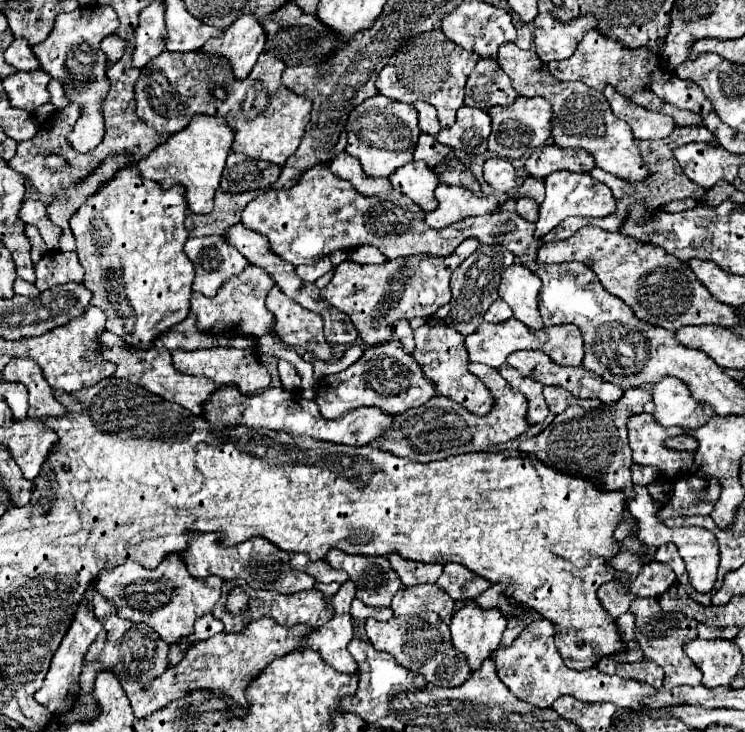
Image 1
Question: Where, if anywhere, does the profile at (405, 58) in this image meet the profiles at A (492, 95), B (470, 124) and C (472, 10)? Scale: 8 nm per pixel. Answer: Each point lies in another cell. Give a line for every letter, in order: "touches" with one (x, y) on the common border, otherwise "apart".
A: touches (467, 80)
B: touches (454, 119)
C: touches (459, 45)

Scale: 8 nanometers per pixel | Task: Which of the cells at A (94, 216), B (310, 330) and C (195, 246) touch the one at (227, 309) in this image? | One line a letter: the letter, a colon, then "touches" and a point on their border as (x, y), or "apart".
A: touches (190, 302)
B: touches (267, 306)
C: touches (222, 283)

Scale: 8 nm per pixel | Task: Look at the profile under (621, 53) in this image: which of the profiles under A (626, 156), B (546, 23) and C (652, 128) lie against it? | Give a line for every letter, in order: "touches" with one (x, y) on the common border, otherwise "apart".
A: touches (574, 80)
B: touches (577, 45)
C: touches (616, 90)

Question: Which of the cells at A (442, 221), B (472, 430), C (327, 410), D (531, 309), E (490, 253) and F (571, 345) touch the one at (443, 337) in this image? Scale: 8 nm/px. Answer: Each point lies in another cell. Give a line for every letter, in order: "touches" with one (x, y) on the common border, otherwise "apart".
A: apart
B: touches (465, 407)
C: touches (423, 373)
D: apart
E: touches (446, 325)
F: touches (466, 349)

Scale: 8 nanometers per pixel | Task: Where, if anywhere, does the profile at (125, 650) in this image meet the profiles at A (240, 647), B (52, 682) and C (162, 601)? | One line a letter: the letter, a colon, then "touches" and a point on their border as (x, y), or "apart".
A: touches (140, 681)
B: touches (95, 638)
C: touches (131, 620)

